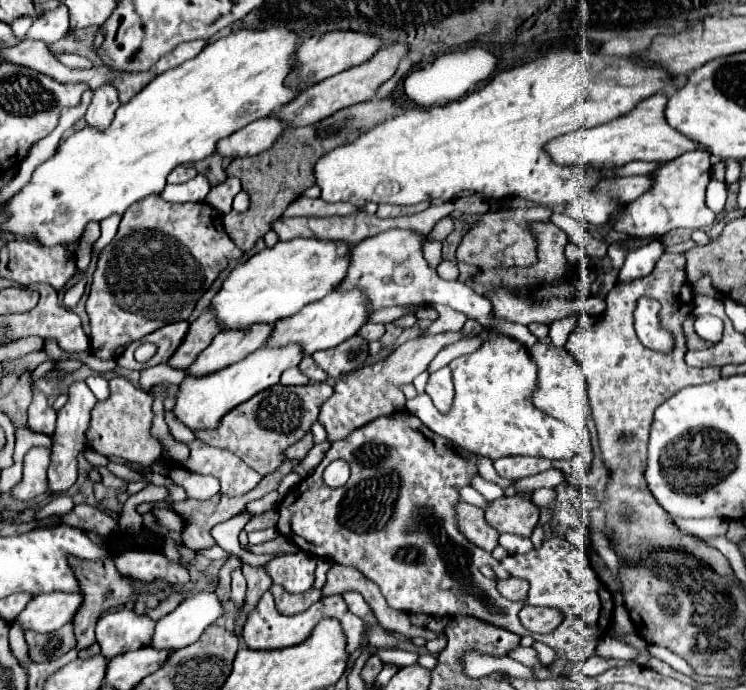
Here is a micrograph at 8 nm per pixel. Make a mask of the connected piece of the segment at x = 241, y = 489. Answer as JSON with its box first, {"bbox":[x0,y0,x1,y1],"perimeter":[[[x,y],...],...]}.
{"bbox":[176,440,262,496],"perimeter":[[[200,440],[188,442],[190,458],[186,462],[176,462],[182,468],[196,474],[210,474],[220,480],[222,494],[226,496],[242,496],[250,492],[262,478],[250,466],[246,466],[236,454],[208,446]]]}

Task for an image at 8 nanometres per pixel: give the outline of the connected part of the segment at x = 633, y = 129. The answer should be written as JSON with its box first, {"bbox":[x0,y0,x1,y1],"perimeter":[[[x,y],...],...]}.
{"bbox":[546,94,708,164],"perimeter":[[[654,94],[648,100],[644,100],[642,104],[638,104],[630,114],[620,116],[618,120],[600,124],[596,128],[586,128],[586,130],[578,130],[572,134],[566,134],[564,138],[556,138],[546,146],[546,152],[552,156],[554,162],[558,164],[582,164],[582,162],[590,162],[590,164],[628,164],[634,160],[642,160],[642,162],[666,162],[666,160],[674,160],[684,152],[690,150],[704,150],[708,152],[708,148],[702,148],[698,142],[688,140],[686,136],[682,136],[678,130],[674,130],[666,118],[664,118],[664,110],[666,110],[666,102],[668,96],[664,94]]]}

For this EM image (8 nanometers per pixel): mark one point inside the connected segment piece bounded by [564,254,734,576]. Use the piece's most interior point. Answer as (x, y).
(626, 382)

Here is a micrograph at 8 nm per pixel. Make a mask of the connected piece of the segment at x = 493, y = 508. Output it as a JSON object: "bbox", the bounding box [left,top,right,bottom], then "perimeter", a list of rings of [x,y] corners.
{"bbox":[486,494,538,536],"perimeter":[[[518,494],[518,496],[504,496],[488,504],[486,510],[486,522],[496,528],[498,532],[518,534],[518,536],[530,536],[534,526],[538,524],[538,508],[532,504],[530,494]]]}

